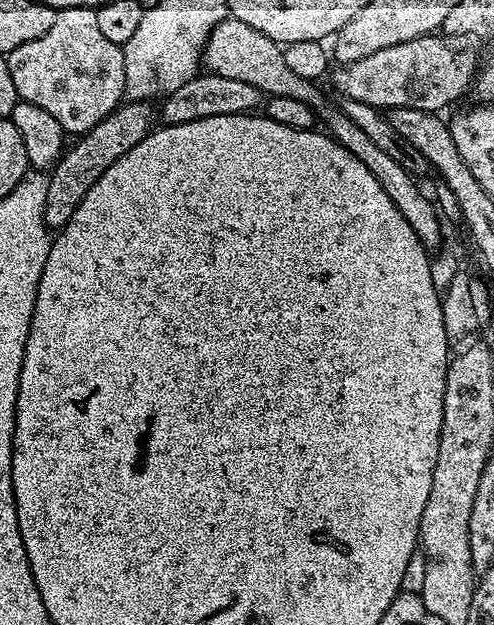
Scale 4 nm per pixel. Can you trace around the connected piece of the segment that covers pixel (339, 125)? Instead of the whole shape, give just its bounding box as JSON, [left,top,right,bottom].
[202,16,445,251]

